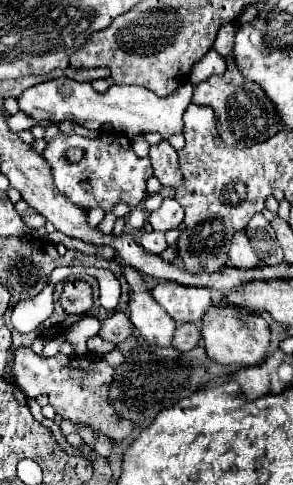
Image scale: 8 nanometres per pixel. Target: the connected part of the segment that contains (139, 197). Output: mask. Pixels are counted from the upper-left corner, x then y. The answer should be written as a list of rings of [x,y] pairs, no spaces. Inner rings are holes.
[[[58,132],[54,140],[48,142],[44,154],[48,164],[52,166],[54,182],[62,194],[66,194],[74,204],[82,206],[84,210],[90,208],[104,208],[110,212],[118,202],[126,202],[130,208],[136,208],[146,196],[146,180],[154,176],[150,160],[138,158],[132,150],[130,138],[124,134],[100,134],[98,138],[84,138],[78,134],[64,134]],[[68,148],[80,148],[84,152],[84,158],[78,162],[66,160]]]

